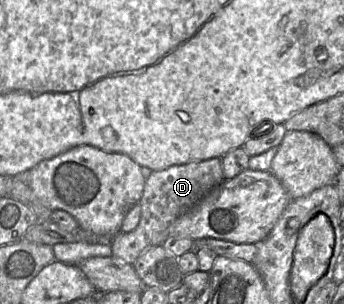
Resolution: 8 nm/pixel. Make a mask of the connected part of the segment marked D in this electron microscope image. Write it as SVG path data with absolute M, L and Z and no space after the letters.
M217 157L152 171L146 178L143 194L139 201L141 205L139 224L131 232L119 232L112 238L110 244L112 256L133 264L148 248L162 245L169 237L169 226L223 181L222 160Z

